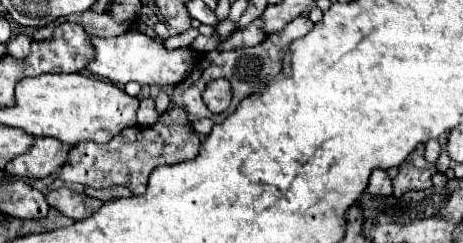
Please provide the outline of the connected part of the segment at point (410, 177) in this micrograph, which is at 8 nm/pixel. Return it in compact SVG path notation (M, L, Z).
M419 145L401 165L399 165L399 175L393 179L393 195L401 197L401 193L411 191L411 189L429 189L431 177L437 173L435 165L427 163L423 157L425 147Z

